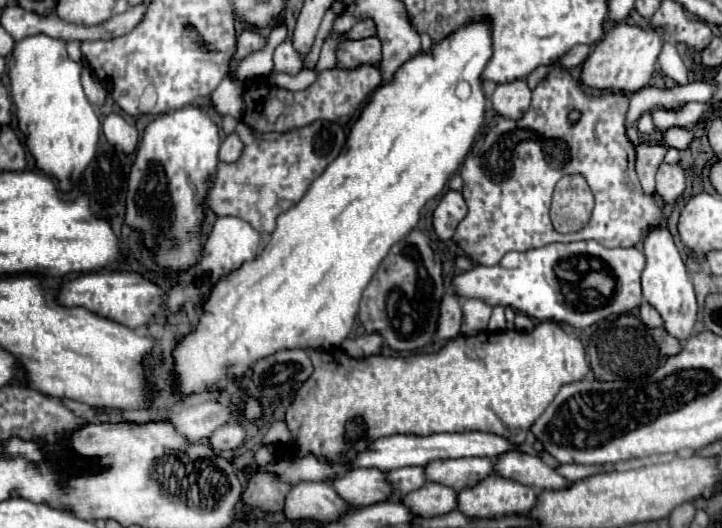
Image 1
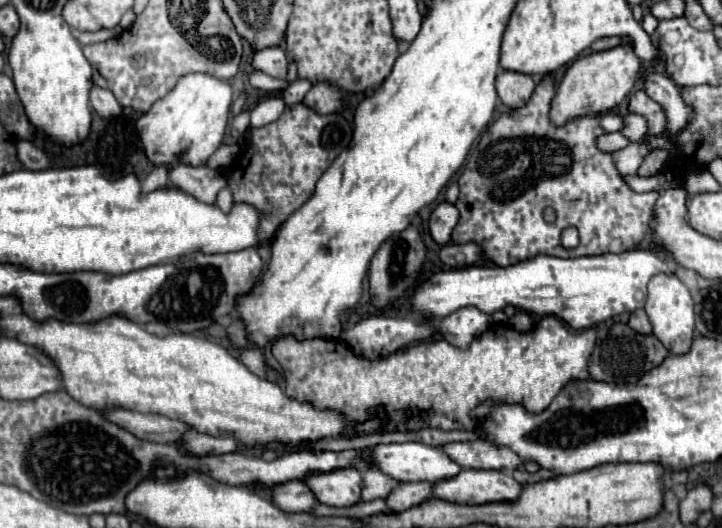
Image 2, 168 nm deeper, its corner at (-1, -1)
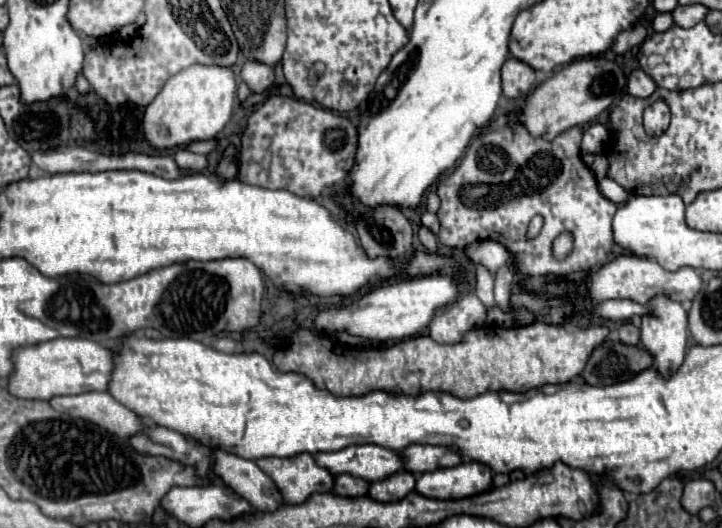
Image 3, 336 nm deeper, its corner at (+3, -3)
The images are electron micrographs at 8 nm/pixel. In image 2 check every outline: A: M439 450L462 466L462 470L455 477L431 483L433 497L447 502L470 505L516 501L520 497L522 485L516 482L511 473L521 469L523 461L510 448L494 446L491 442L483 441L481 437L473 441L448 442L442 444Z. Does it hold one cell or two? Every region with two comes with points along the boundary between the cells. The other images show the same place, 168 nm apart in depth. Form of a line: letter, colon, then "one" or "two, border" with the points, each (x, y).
A: two, border (462, 469), (464, 467), (478, 469), (504, 468), (510, 473)

